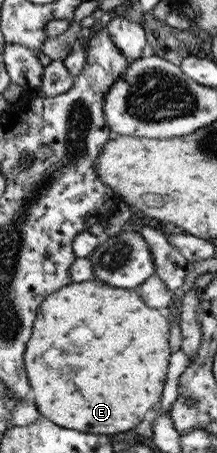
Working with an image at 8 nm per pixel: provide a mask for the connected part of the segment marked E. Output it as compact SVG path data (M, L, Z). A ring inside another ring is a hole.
M88 280L83 282L71 282L61 289L48 295L37 309L31 337L27 342L24 353L24 367L27 379L31 387L32 395L38 412L43 417L63 426L67 429L79 429L81 433L94 433L99 435L115 435L137 427L141 419L145 419L145 413L155 407L155 403L161 401L161 391L167 377L167 365L169 365L169 329L170 323L167 314L163 310L153 309L147 306L137 289L119 288L111 286L103 281Z

